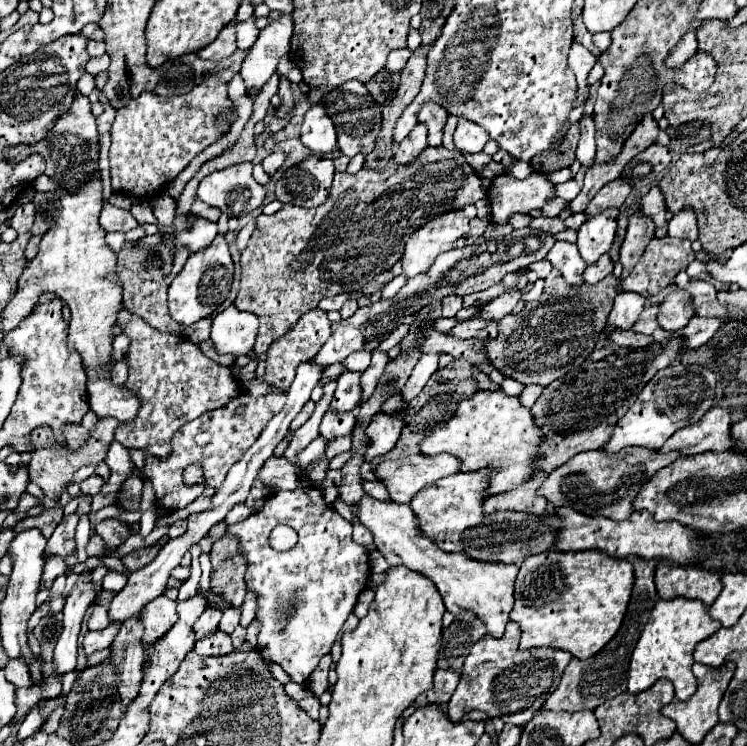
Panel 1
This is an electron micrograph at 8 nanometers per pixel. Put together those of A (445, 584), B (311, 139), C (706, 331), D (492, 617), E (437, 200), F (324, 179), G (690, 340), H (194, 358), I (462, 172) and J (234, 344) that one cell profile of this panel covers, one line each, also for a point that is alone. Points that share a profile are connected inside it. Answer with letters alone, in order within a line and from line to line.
A D
B
C G
E I
F
H
J

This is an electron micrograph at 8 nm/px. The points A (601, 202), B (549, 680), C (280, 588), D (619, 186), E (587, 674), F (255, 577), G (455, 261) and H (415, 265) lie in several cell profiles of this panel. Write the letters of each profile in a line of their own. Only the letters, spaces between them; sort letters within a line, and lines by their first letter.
A D
B
C F
E
G
H

